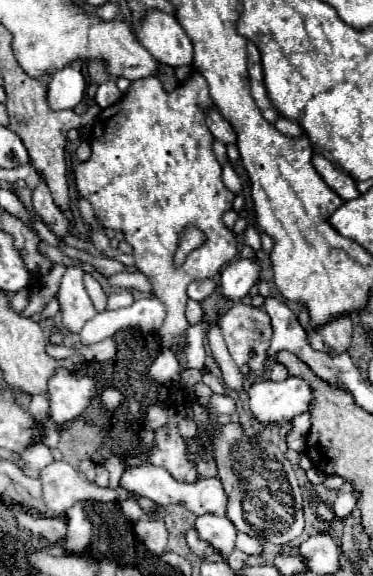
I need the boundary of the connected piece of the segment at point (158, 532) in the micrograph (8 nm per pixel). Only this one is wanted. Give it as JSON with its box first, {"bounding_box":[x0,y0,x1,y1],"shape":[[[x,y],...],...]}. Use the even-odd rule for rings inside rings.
{"bounding_box":[136,516,168,556],"shape":[[[156,516],[156,520],[138,520],[136,524],[136,534],[138,538],[144,542],[144,546],[154,554],[154,556],[162,556],[166,552],[166,540],[168,540],[168,532],[166,526],[162,522],[160,516]]]}

